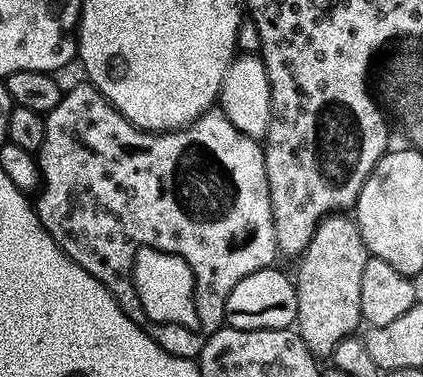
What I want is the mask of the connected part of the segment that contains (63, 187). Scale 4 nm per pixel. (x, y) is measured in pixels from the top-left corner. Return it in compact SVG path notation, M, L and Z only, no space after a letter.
M82 82L77 84L72 91L68 90L59 104L45 117L45 141L37 153L41 180L41 190L37 195L39 219L49 234L55 238L61 250L70 259L77 261L79 266L85 268L93 277L97 277L97 281L101 281L101 285L105 285L105 289L109 289L111 296L119 305L125 305L125 308L129 303L133 303L133 269L139 263L139 253L145 251L147 247L165 247L165 249L175 251L179 261L187 267L189 277L191 277L191 287L197 295L197 301L191 307L195 321L193 325L181 323L181 327L169 325L167 329L169 333L165 331L165 325L159 325L154 333L153 325L145 325L143 330L151 336L151 340L158 347L163 347L169 354L180 355L183 359L195 359L205 345L205 341L224 322L224 303L233 287L242 278L249 277L251 273L257 273L263 267L272 266L276 262L275 255L280 254L275 240L275 217L269 195L269 181L265 173L264 148L260 140L241 133L241 129L237 129L237 125L233 125L229 117L225 117L219 109L206 111L201 118L196 119L188 127L181 127L177 131L142 131L139 127L134 127L96 87L91 86L90 82Z

